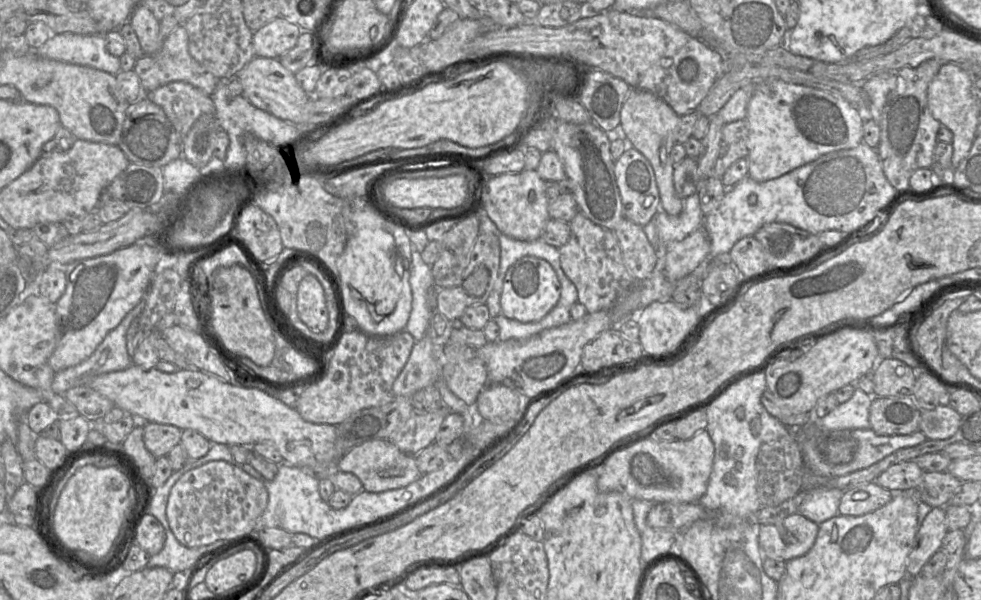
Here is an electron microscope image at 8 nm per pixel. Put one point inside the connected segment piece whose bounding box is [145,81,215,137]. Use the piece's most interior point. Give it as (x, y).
(182, 103)

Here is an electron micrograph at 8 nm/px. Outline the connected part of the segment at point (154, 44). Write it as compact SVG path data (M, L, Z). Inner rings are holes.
M142 2L133 10L129 22L138 37L144 55L154 54L162 47L165 39L160 34L160 22Z

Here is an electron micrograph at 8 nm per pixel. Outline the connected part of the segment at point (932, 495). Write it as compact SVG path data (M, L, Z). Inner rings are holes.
M947 471L924 472L917 489L921 500L930 507L946 507L962 484L961 480Z

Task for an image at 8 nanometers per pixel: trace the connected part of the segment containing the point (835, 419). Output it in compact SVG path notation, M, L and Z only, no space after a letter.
M856 387L848 401L837 405L823 418L813 419L813 422L828 430L868 429L872 397Z

